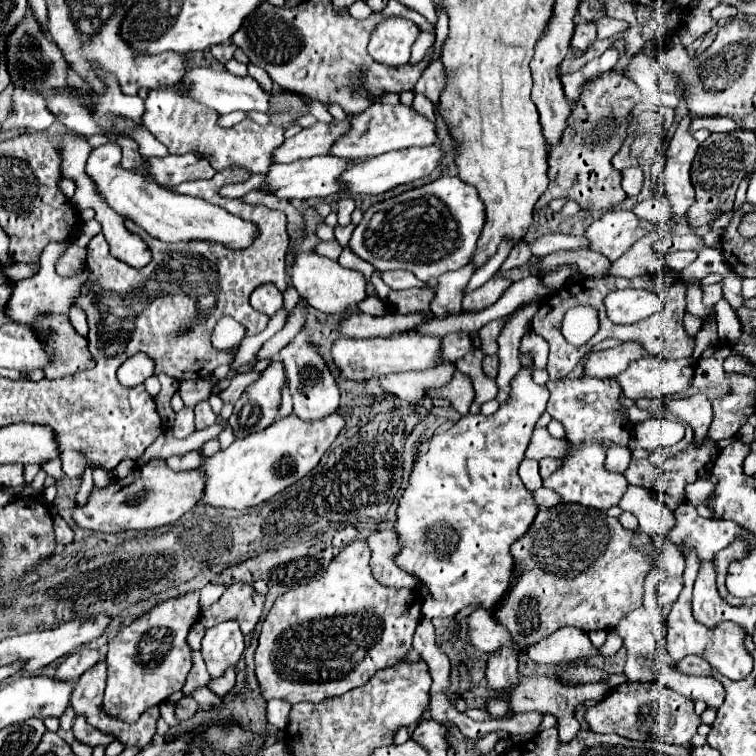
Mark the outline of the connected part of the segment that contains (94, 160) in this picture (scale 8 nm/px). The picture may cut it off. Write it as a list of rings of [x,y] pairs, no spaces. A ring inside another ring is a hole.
[[[106,143],[96,149],[92,149],[86,162],[85,172],[96,183],[98,195],[112,207],[118,215],[124,219],[134,221],[138,227],[142,227],[146,233],[150,233],[156,239],[162,239],[166,243],[178,243],[178,241],[214,241],[218,245],[230,247],[230,249],[244,249],[254,243],[258,237],[258,227],[250,221],[244,221],[232,213],[228,213],[222,207],[216,207],[204,199],[194,199],[188,195],[174,193],[170,189],[148,185],[146,177],[136,169],[126,171],[120,169],[120,147],[116,143]]]

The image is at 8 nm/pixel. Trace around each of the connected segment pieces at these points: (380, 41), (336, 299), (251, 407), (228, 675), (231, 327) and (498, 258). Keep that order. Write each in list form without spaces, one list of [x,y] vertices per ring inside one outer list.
[[[388,17],[372,33],[368,53],[384,65],[406,65],[418,33],[420,29],[411,20]]]
[[[296,251],[292,265],[290,265],[290,281],[292,281],[294,289],[298,291],[298,295],[302,299],[306,299],[308,305],[312,305],[314,309],[318,309],[326,315],[340,315],[348,307],[358,305],[362,299],[366,299],[366,289],[364,289],[366,281],[362,277],[362,273],[344,269],[344,267],[340,267],[338,261],[332,261],[314,251]]]
[[[272,361],[262,377],[246,387],[242,397],[234,403],[234,413],[228,419],[228,425],[234,429],[238,439],[274,423],[280,409],[280,389],[284,381],[282,363]]]
[[[226,671],[222,677],[212,679],[212,681],[208,683],[208,689],[214,691],[218,697],[226,697],[226,695],[232,693],[234,685],[236,685],[236,673],[234,673],[234,671]]]
[[[222,317],[216,323],[210,341],[216,351],[232,351],[240,347],[244,337],[246,337],[246,329],[242,327],[242,323],[238,323],[232,317]]]
[[[504,239],[502,249],[498,249],[498,253],[496,253],[486,265],[482,265],[482,269],[478,269],[478,271],[472,275],[472,279],[470,279],[468,287],[466,287],[466,291],[474,291],[474,289],[482,287],[482,285],[484,285],[484,283],[486,283],[486,281],[500,269],[500,265],[504,263],[504,259],[510,255],[512,247],[514,247],[514,243],[510,243],[508,239]]]

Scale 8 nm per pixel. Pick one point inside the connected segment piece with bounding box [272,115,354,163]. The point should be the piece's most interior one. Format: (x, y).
(317, 140)

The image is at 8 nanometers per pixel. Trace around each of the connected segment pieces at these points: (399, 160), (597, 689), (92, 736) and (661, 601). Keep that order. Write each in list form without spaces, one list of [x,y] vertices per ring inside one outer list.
[[[440,145],[410,147],[410,149],[394,151],[394,153],[384,153],[382,157],[358,161],[358,163],[350,165],[346,169],[346,173],[342,173],[340,179],[342,179],[344,191],[348,191],[350,195],[380,195],[398,185],[406,185],[406,183],[412,183],[412,181],[418,181],[418,179],[430,175],[440,165],[440,159],[442,159]]]
[[[528,675],[522,677],[518,685],[514,685],[510,689],[510,707],[514,713],[524,713],[530,709],[536,709],[540,713],[552,713],[558,719],[558,733],[560,733],[560,741],[568,743],[574,733],[578,733],[578,721],[574,717],[574,711],[570,709],[570,705],[580,705],[586,700],[602,700],[610,691],[610,687],[606,683],[596,683],[596,685],[580,685],[580,687],[566,687],[558,681],[554,681],[548,675]]]
[[[78,715],[76,721],[74,721],[74,737],[78,741],[82,741],[82,743],[88,743],[90,747],[94,747],[94,745],[108,745],[108,743],[114,741],[114,735],[106,735],[102,731],[94,729],[92,725],[86,723],[86,719],[82,715]]]
[[[680,577],[668,579],[668,581],[660,581],[660,583],[658,583],[658,589],[656,589],[658,605],[660,605],[660,607],[672,605],[672,603],[678,599],[680,591],[682,591],[682,579],[680,579]]]

